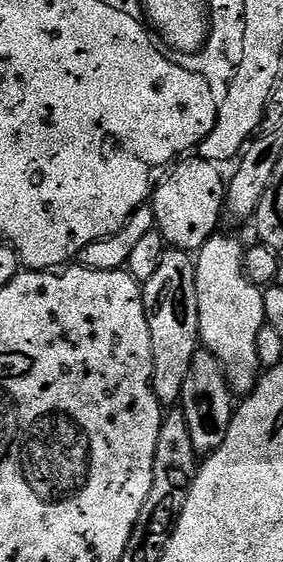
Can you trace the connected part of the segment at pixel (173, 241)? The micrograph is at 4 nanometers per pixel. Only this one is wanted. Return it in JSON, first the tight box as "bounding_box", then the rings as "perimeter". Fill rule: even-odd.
{"bounding_box":[152,156,228,252],"perimeter":[[[190,156],[179,161],[157,183],[152,195],[154,224],[161,232],[167,247],[197,252],[202,249],[202,245],[209,238],[214,237],[219,229],[218,221],[224,218],[228,185],[224,174],[222,178],[222,174],[218,170],[221,169],[215,163],[206,162],[203,158],[197,156]]]}

